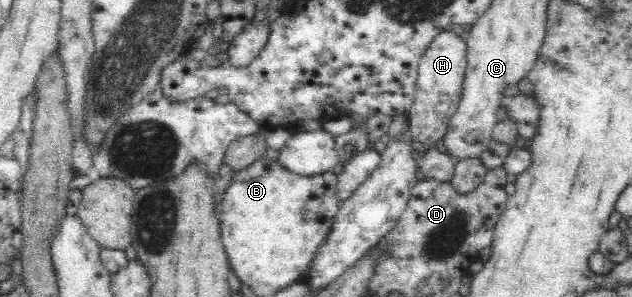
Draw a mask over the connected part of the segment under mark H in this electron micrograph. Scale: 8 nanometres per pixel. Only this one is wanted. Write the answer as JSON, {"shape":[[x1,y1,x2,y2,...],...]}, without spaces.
{"shape":[[451,28,436,34,427,50,423,52,417,72,413,102,406,113,408,130,411,132,412,141,435,147,445,136,451,117,456,113,462,99,466,75,465,37,457,36]]}

